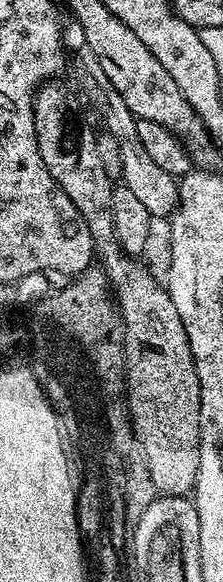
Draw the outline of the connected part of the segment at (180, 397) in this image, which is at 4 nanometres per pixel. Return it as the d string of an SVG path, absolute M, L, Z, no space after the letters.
M51 80L42 83L34 95L34 127L36 144L44 168L56 180L56 184L76 204L76 212L84 216L88 232L94 241L94 253L100 263L100 269L106 274L110 289L117 299L122 314L123 340L122 351L126 353L126 404L130 407L130 419L136 432L136 440L142 445L144 460L148 464L148 476L162 496L186 496L193 491L196 480L196 468L200 462L200 380L196 376L196 364L192 348L188 344L188 332L172 296L161 281L154 279L149 268L133 254L125 254L116 240L116 228L112 224L112 196L115 179L104 170L97 148L98 134L86 123L82 115L83 103L73 89L61 86L61 81Z

